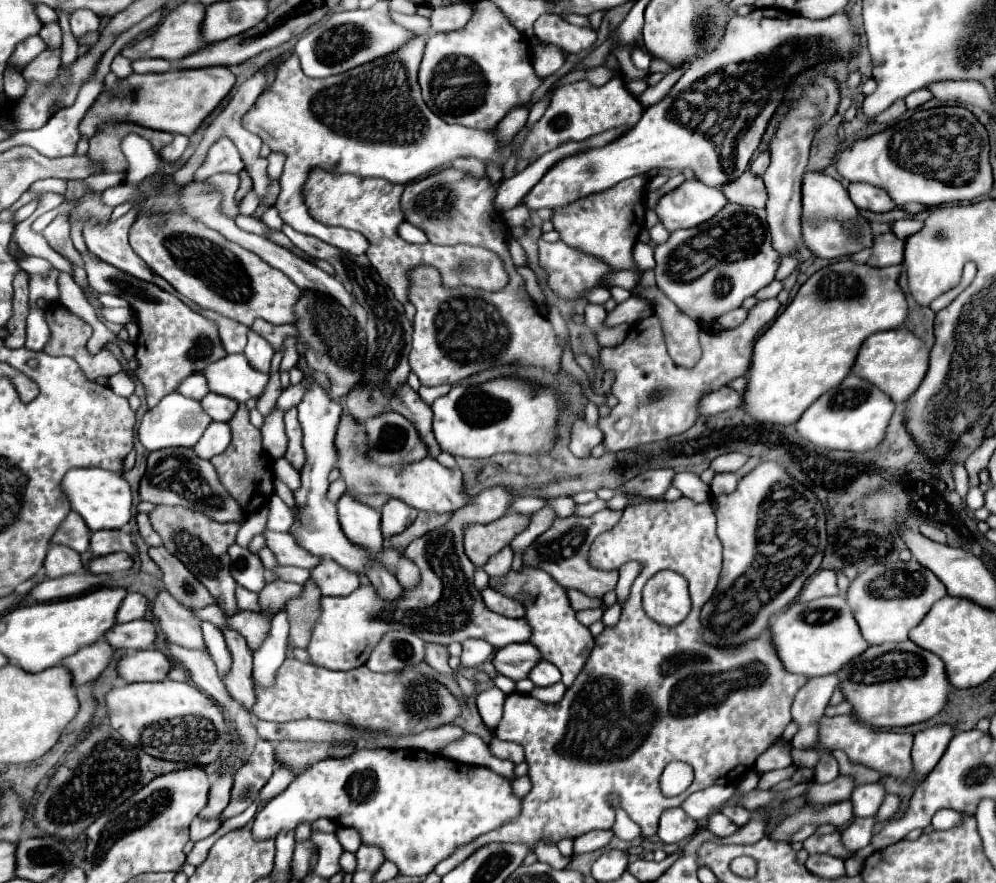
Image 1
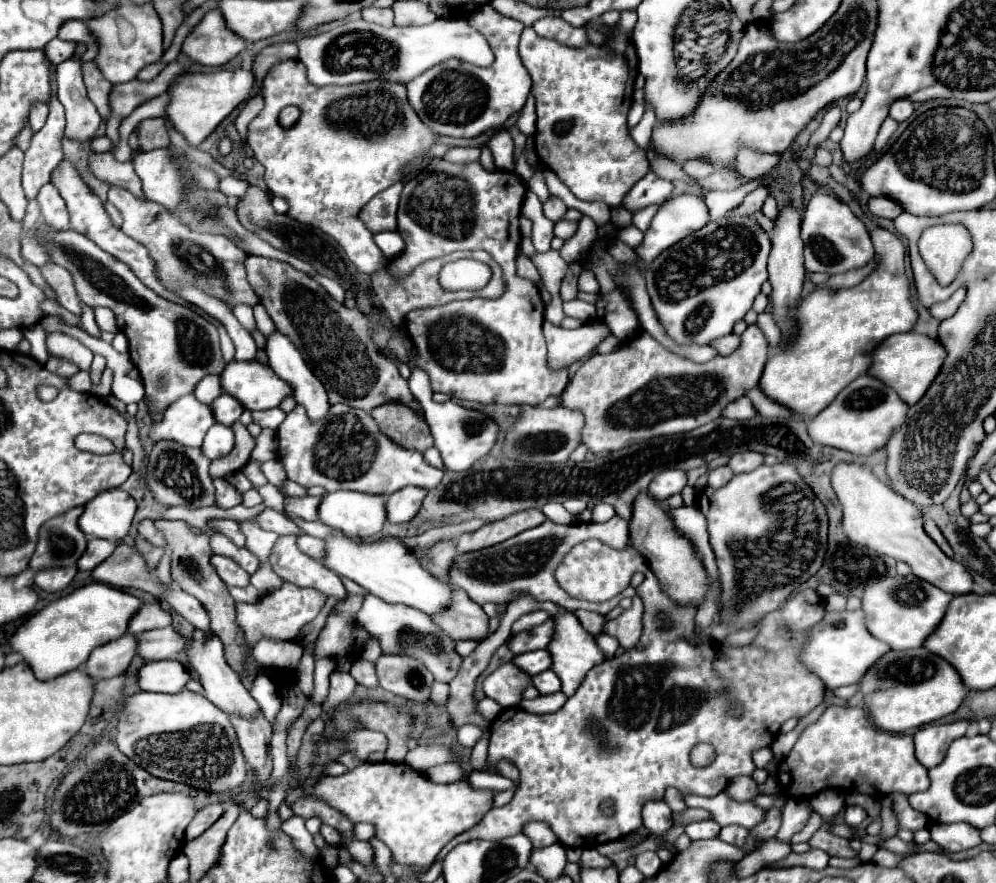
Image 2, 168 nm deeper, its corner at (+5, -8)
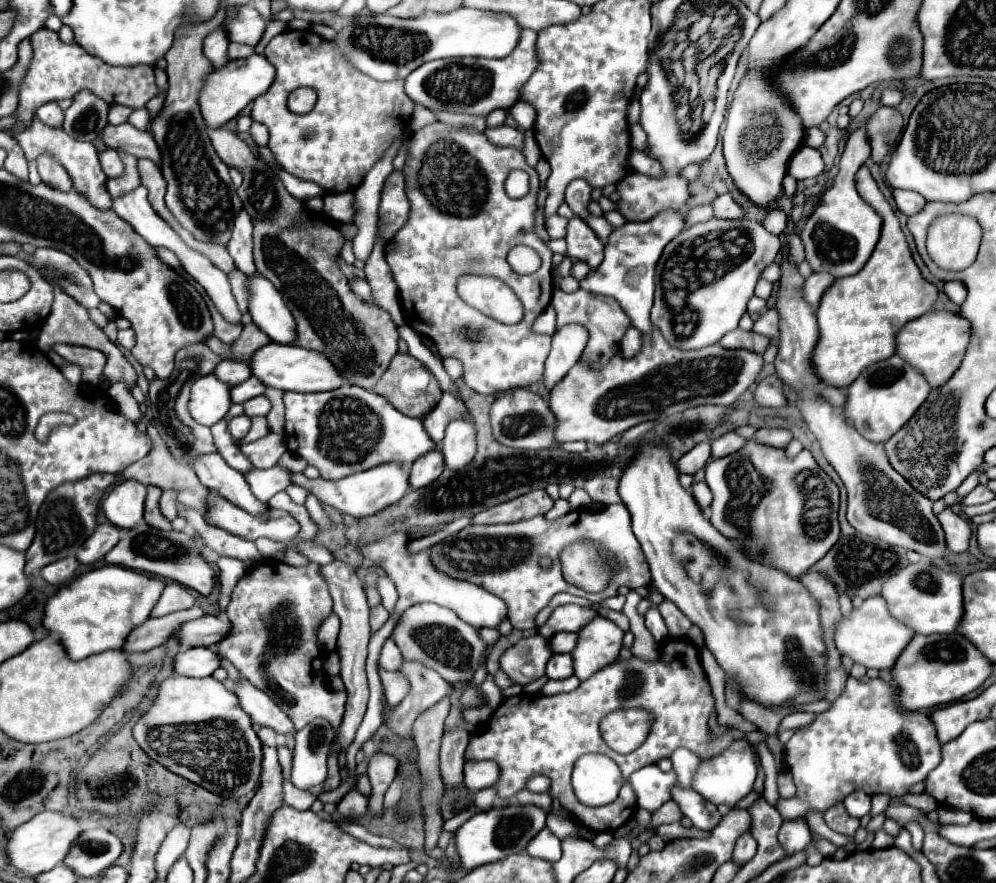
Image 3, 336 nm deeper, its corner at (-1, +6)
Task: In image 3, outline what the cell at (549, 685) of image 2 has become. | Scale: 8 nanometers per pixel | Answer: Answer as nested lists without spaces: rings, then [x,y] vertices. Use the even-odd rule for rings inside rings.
[[[555,653],[547,665],[549,679],[567,679],[575,673],[573,657],[569,653]]]

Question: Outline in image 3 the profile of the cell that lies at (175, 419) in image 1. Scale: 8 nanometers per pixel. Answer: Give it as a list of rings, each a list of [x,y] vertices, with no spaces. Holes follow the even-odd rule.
[[[213,373],[199,377],[191,387],[189,413],[201,425],[215,425],[231,407],[231,385],[219,381]]]

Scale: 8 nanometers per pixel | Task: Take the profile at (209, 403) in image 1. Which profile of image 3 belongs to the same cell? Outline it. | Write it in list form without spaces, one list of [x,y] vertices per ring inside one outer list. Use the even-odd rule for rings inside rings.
[[[251,375],[247,381],[243,381],[241,385],[237,385],[237,387],[231,389],[231,399],[233,399],[233,403],[243,403],[243,401],[247,401],[247,399],[251,399],[251,397],[263,395],[265,389],[267,389],[267,387],[263,387],[263,383],[259,383],[259,381]]]

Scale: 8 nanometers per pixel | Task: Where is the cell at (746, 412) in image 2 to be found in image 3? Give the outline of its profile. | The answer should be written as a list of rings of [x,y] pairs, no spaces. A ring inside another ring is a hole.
[[[777,375],[765,377],[755,389],[755,399],[763,407],[783,407],[783,405],[787,405],[787,397],[783,393],[783,381]]]

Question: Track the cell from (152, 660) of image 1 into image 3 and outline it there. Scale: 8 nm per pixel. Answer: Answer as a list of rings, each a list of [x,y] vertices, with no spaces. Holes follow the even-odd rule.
[[[195,647],[175,657],[175,673],[187,677],[209,677],[221,667],[221,657],[211,647]]]

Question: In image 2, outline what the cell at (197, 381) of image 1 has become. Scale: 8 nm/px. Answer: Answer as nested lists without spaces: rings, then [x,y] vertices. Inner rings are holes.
[[[205,375],[193,389],[193,395],[197,397],[197,401],[201,401],[205,405],[211,405],[211,401],[217,399],[221,393],[223,391],[221,391],[221,383],[219,383],[219,375]]]

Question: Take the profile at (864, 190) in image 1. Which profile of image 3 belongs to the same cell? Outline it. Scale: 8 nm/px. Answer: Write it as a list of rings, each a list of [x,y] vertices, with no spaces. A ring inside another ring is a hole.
[[[895,189],[895,191],[893,191],[893,197],[895,197],[895,203],[897,203],[899,211],[901,211],[903,215],[907,215],[907,217],[919,213],[919,211],[925,207],[925,203],[927,203],[927,199],[925,199],[923,195],[919,195],[919,193],[915,193],[915,191]]]

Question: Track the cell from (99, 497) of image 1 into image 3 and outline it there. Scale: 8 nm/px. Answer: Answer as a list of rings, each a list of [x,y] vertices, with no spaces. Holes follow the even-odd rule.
[[[121,481],[111,487],[111,491],[105,495],[101,507],[105,517],[123,529],[135,527],[139,521],[143,521],[145,511],[145,495],[147,489],[139,481]]]

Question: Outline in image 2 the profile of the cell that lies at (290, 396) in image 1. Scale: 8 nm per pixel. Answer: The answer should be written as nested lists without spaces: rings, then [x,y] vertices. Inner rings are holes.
[[[279,407],[265,409],[265,411],[253,411],[253,421],[259,423],[261,427],[269,427],[269,429],[277,429],[285,417],[287,417],[287,413],[281,411]]]

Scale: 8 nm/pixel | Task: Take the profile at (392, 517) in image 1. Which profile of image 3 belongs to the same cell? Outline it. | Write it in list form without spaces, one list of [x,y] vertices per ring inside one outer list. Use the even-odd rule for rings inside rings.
[[[433,449],[433,451],[421,455],[411,467],[411,477],[409,477],[411,489],[429,485],[443,473],[443,469],[445,469],[445,461],[443,461],[443,453],[439,449]]]

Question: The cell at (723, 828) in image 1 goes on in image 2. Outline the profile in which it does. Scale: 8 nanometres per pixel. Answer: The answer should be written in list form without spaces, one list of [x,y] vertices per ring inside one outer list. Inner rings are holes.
[[[709,819],[709,821],[697,821],[697,823],[689,823],[685,827],[685,833],[691,837],[691,841],[697,839],[715,839],[719,835],[719,823]]]

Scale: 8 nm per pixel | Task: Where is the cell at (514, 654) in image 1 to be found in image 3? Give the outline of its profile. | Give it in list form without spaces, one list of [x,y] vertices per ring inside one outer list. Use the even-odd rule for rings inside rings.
[[[557,633],[551,639],[551,647],[555,653],[571,653],[577,645],[579,633]]]

